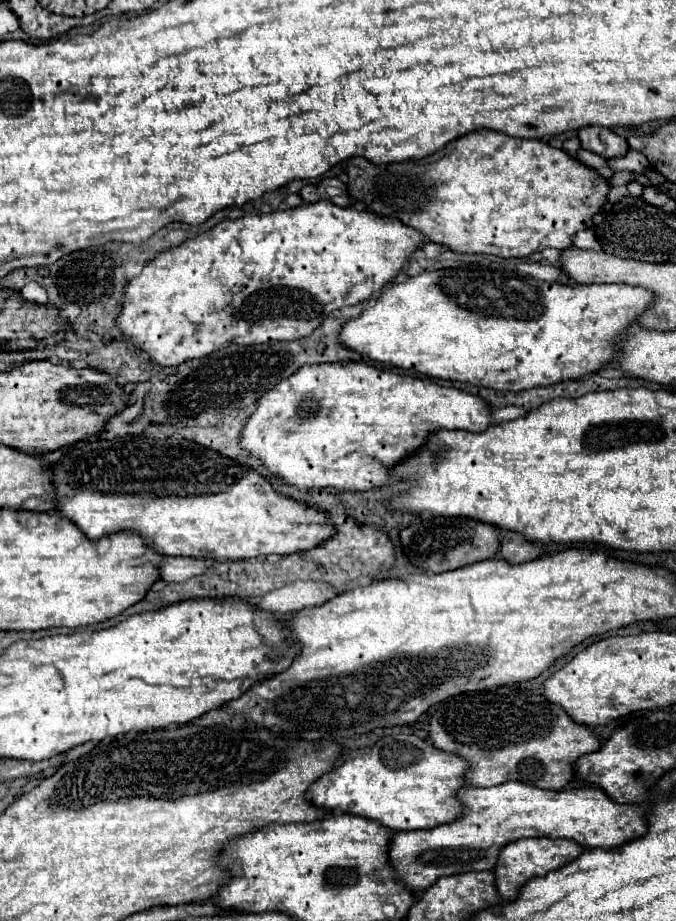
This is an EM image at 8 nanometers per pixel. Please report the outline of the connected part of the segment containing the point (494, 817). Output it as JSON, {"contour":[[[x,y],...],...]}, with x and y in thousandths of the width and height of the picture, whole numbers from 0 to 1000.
{"contour":[[[749,848],[734,855],[689,855],[680,859],[680,870],[686,872],[686,885],[672,894],[651,896],[633,902],[609,902],[609,904],[583,904],[577,915],[577,937],[595,952],[595,957],[609,967],[627,967],[642,961],[657,950],[692,948],[692,946],[728,946],[737,937],[740,922],[757,913],[775,909],[814,909],[814,911],[846,911],[855,913],[861,920],[888,920],[888,922],[908,922],[929,913],[947,911],[959,902],[956,885],[962,883],[956,876],[947,874],[917,874],[905,870],[891,857],[885,855],[855,855],[855,857],[834,857],[834,859],[808,859],[790,852]]]}

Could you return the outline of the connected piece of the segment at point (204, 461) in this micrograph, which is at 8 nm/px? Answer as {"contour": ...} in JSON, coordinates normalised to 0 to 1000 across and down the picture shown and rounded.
{"contour":[[[178,474],[178,477],[139,477],[127,479],[121,485],[101,485],[92,494],[92,498],[80,505],[80,524],[83,524],[83,535],[86,535],[86,555],[109,566],[136,587],[145,587],[154,581],[172,579],[172,577],[201,577],[207,579],[222,594],[228,594],[234,600],[243,603],[269,603],[269,605],[290,605],[290,607],[370,607],[370,605],[385,605],[396,600],[411,600],[411,603],[432,603],[441,598],[456,598],[473,587],[482,587],[491,583],[491,570],[485,570],[485,561],[473,557],[473,553],[456,553],[456,548],[444,548],[444,544],[435,544],[414,533],[408,533],[385,514],[376,509],[367,509],[355,505],[352,501],[331,496],[302,483],[293,483],[278,477],[225,477],[225,474]]]}

